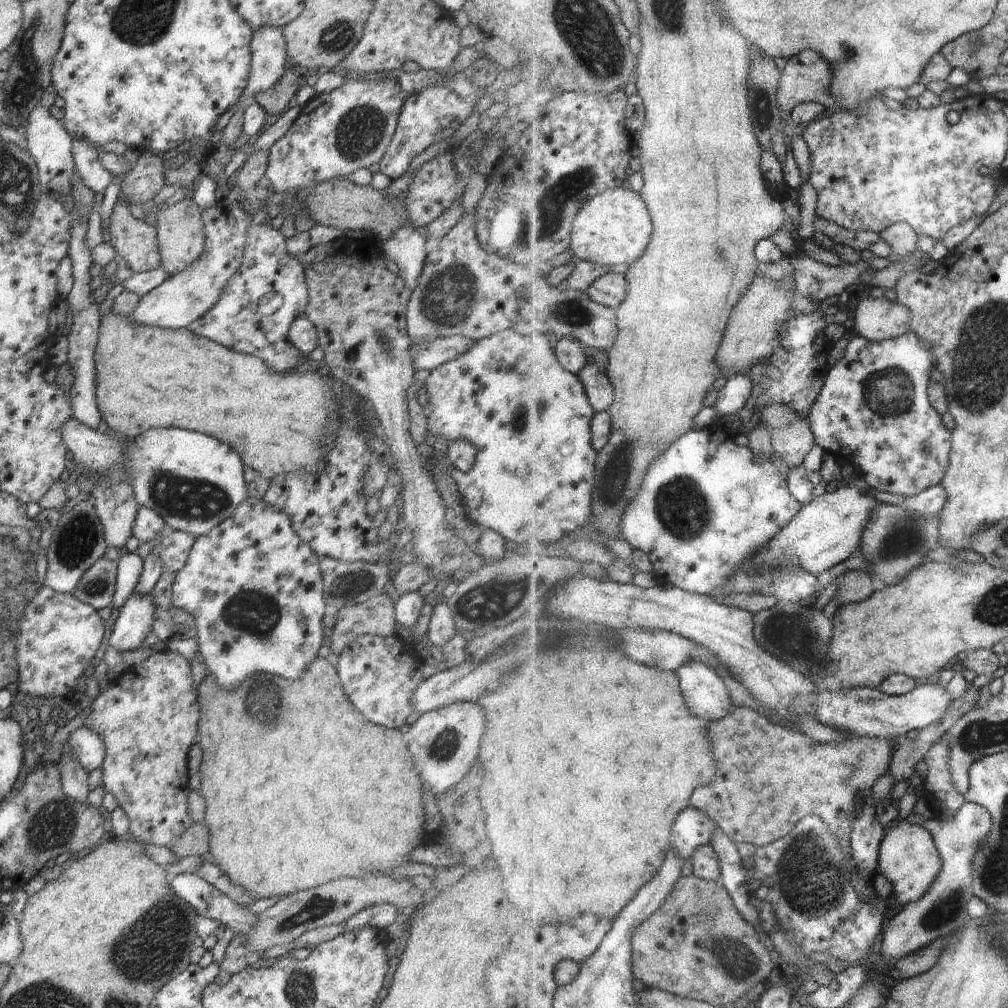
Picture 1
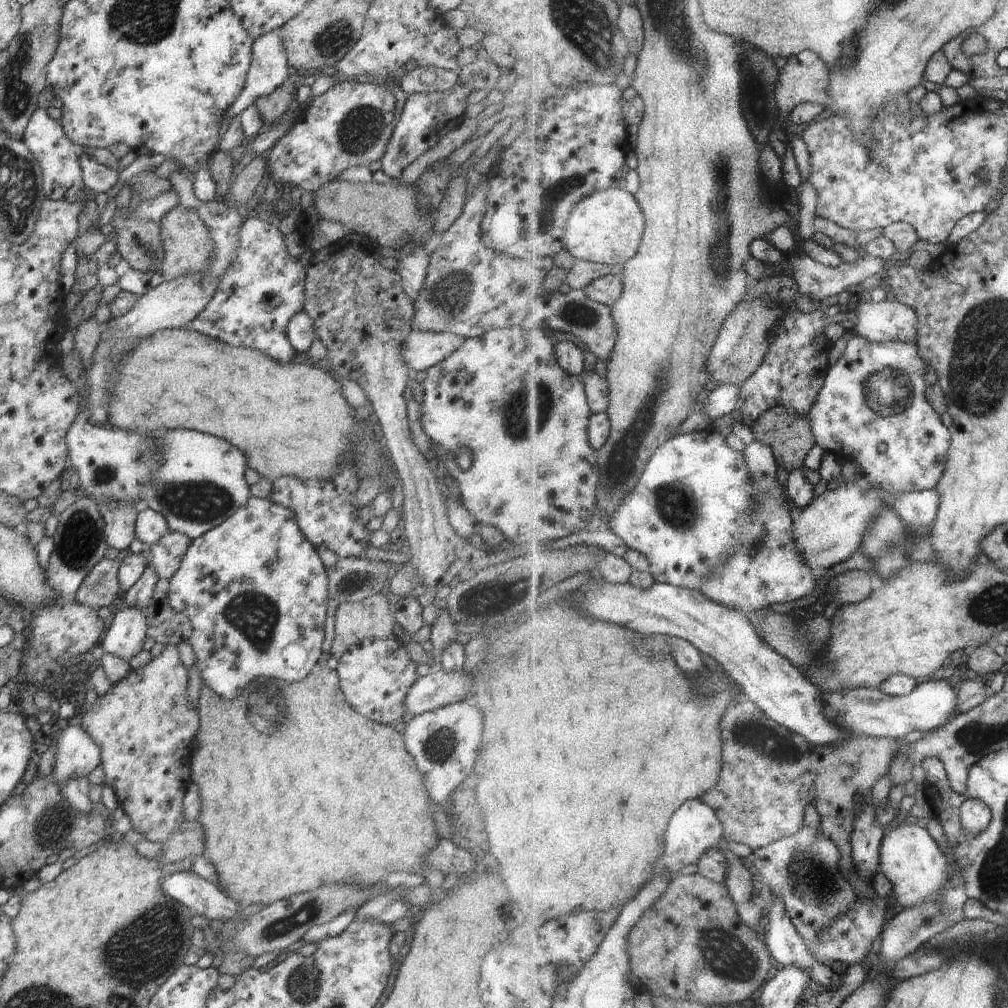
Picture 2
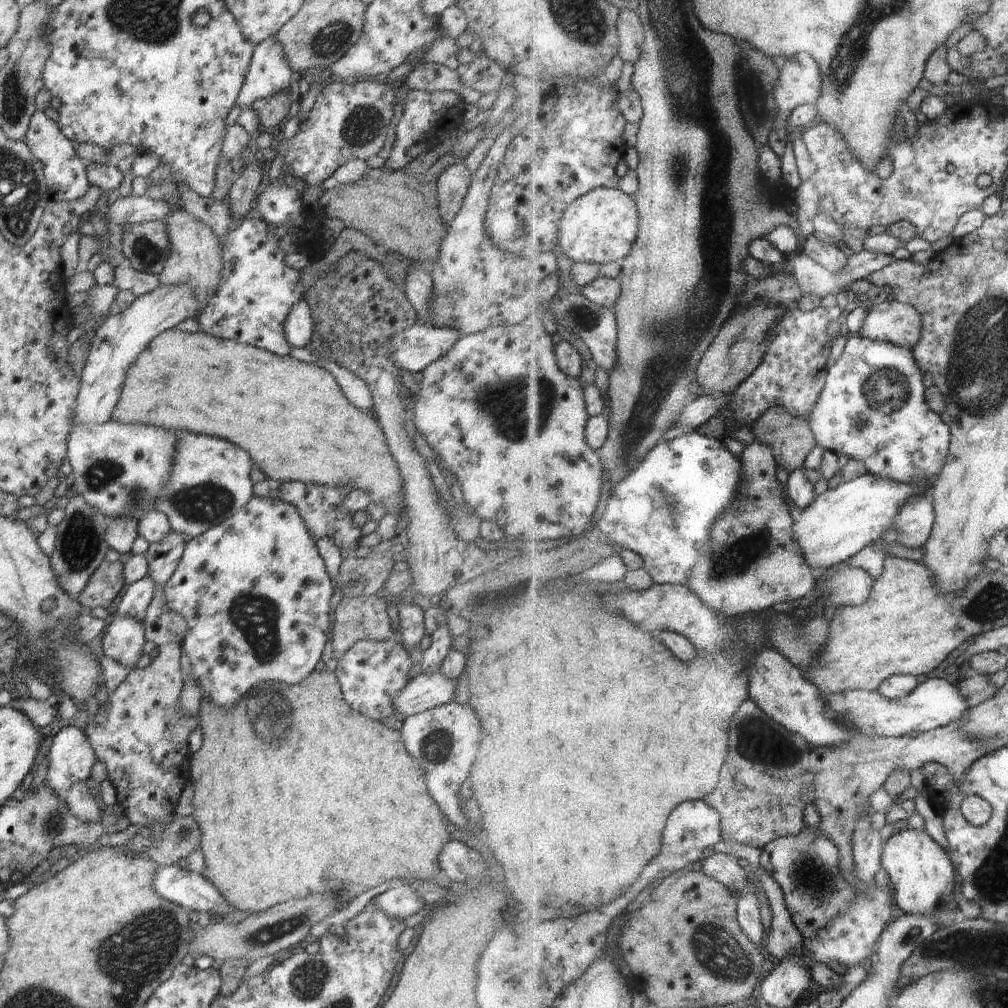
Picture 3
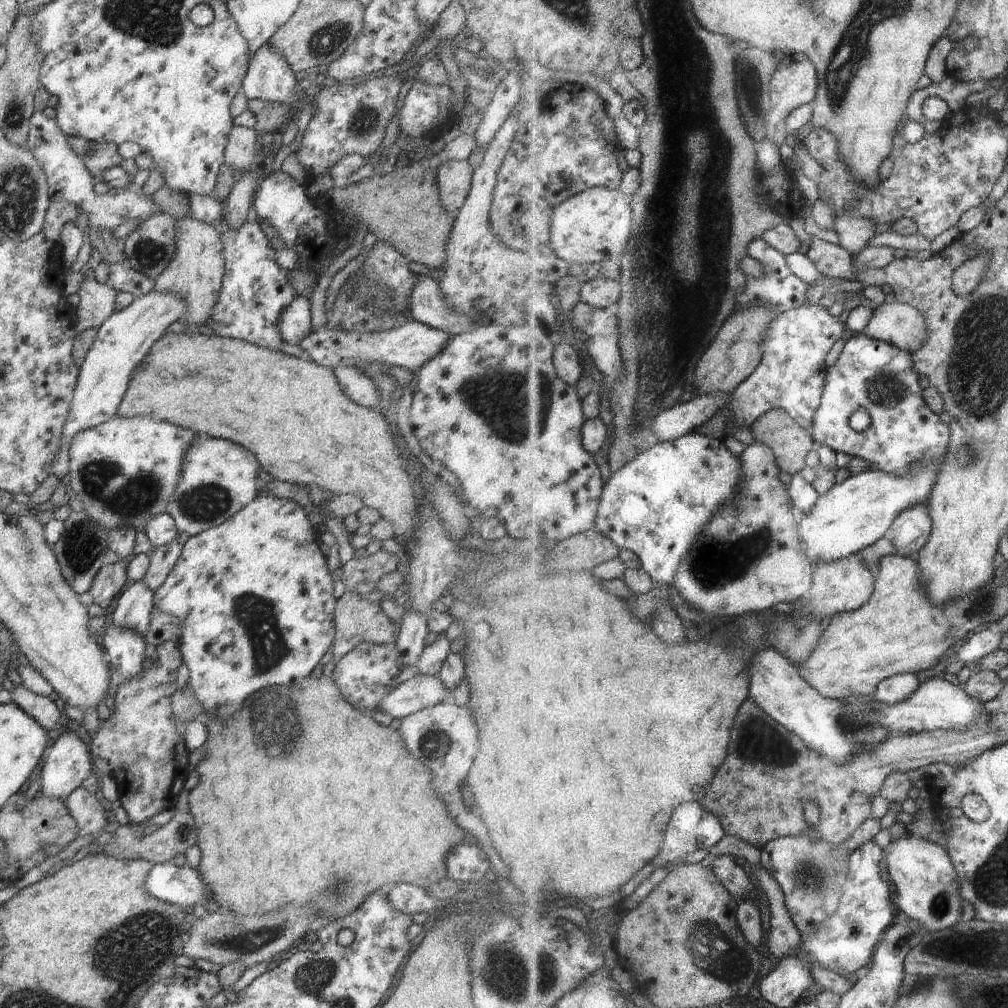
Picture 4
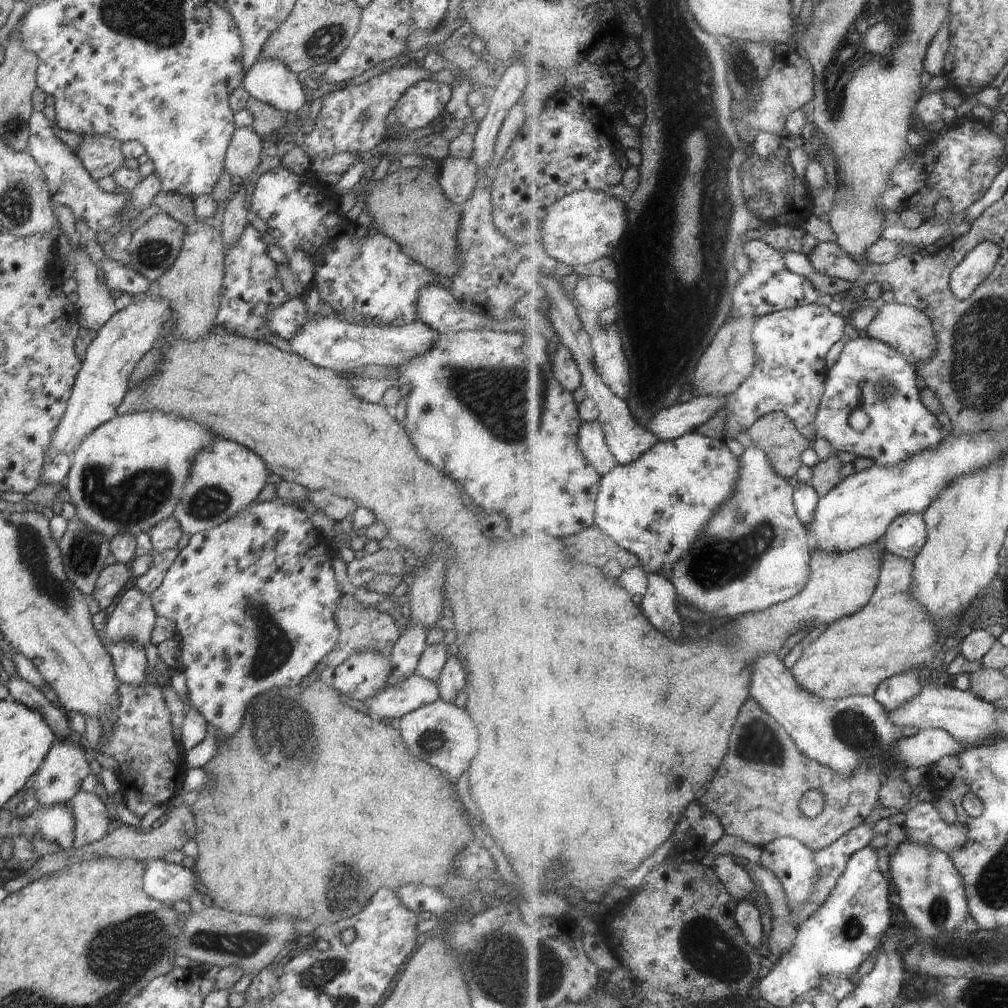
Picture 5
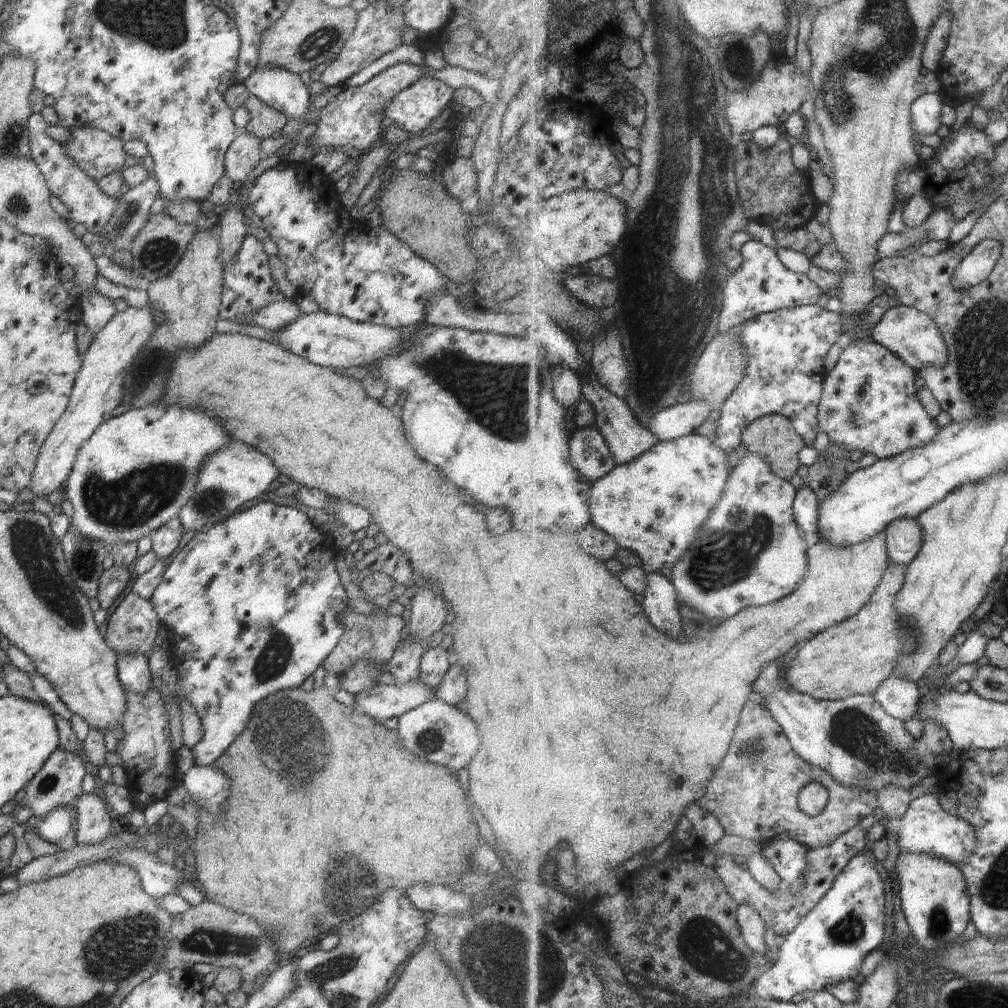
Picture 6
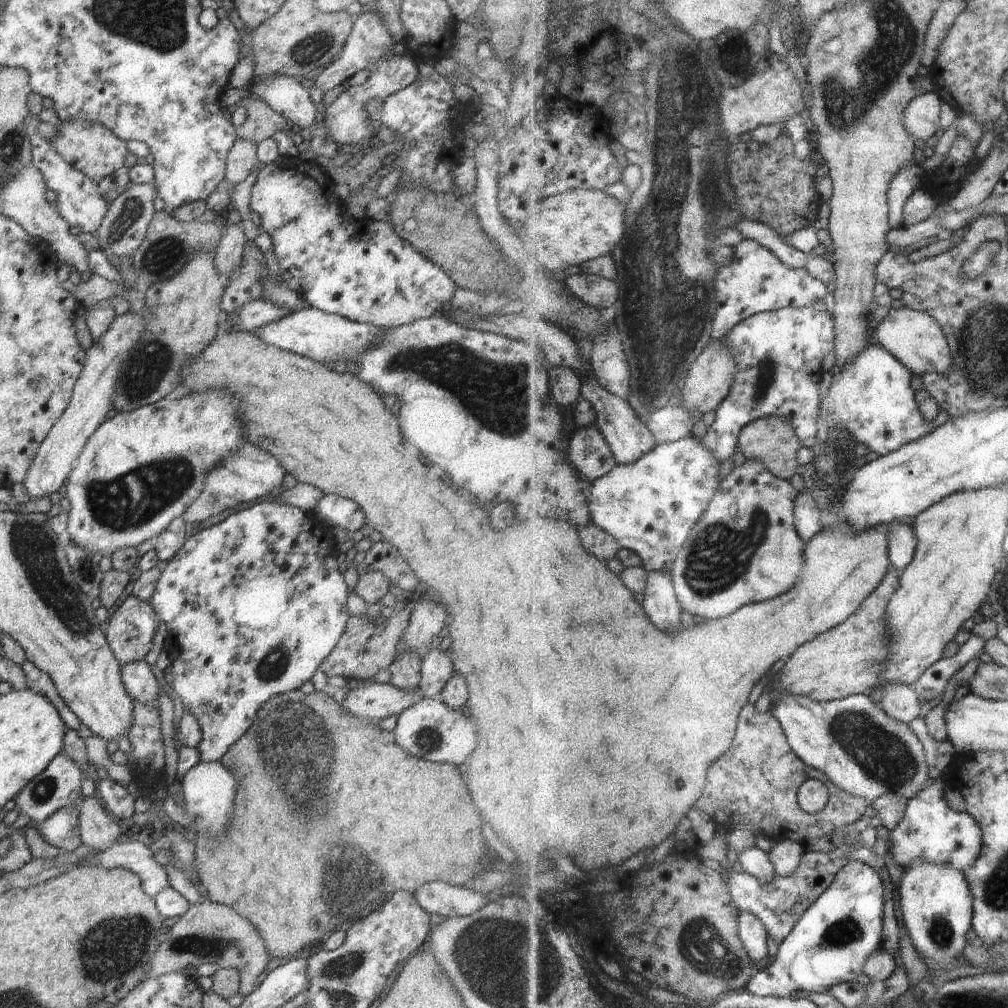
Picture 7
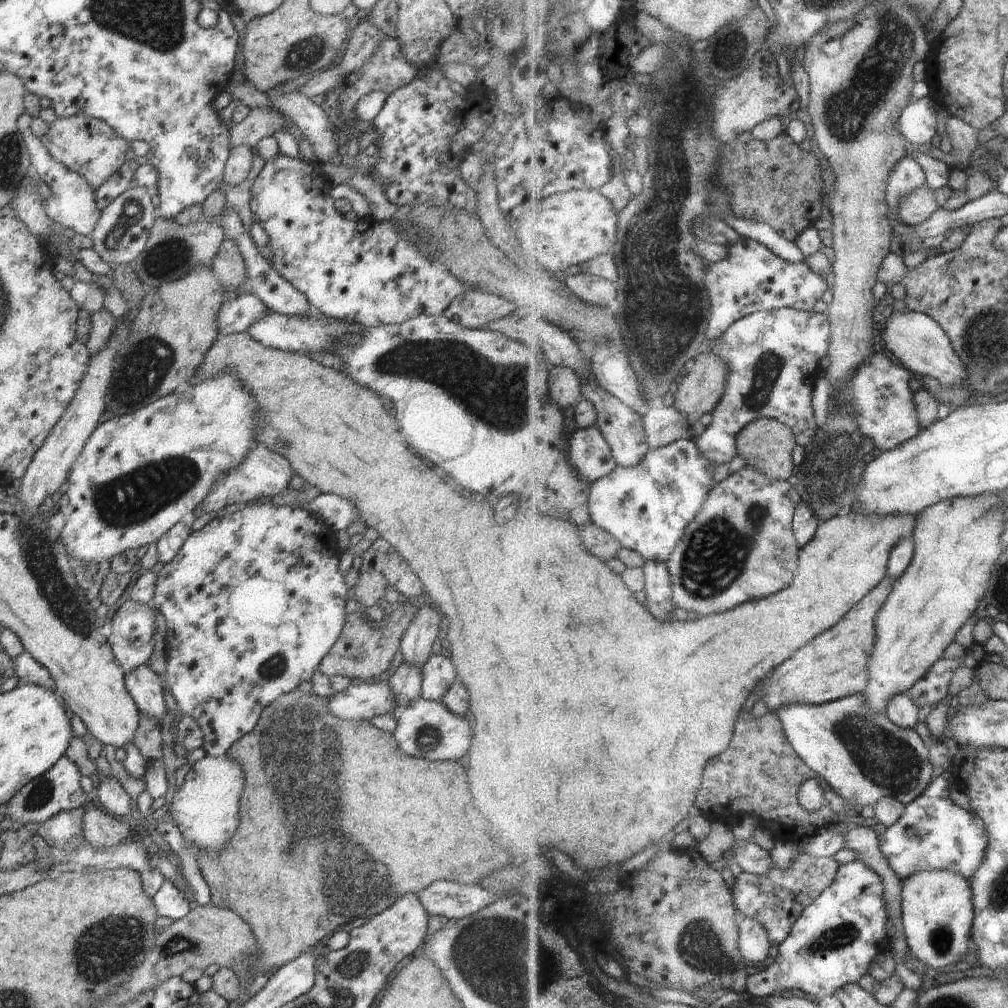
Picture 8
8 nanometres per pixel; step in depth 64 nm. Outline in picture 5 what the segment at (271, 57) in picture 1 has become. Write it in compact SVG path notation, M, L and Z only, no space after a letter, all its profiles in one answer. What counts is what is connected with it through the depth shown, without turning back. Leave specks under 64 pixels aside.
M261 55L245 73L243 88L250 97L292 114L296 114L311 99L301 76L280 60L262 58Z

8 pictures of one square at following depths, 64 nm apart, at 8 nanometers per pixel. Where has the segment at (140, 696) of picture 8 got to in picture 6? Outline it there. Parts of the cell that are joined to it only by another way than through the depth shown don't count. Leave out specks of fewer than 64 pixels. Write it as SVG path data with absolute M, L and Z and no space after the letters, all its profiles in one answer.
M116 654L116 666L121 685L128 692L144 694L152 688L152 676L148 667L148 659L144 654Z

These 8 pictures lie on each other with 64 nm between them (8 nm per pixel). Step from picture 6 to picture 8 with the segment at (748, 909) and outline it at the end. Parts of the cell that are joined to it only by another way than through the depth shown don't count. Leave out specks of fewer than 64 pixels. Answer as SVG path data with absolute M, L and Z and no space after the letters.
M742 916L741 927L741 950L749 962L754 966L758 964L756 970L760 970L770 964L770 950L772 950L772 940L768 929L756 918Z

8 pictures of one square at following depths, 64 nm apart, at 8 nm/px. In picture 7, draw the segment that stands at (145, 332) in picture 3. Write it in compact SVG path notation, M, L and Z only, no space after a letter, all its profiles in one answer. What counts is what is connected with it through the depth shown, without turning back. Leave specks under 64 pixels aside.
M131 310L122 316L115 316L108 330L100 336L100 340L94 341L93 345L85 351L84 370L80 372L74 384L68 408L42 441L28 470L28 476L23 482L26 494L31 500L59 492L67 482L74 462L86 446L89 436L96 432L100 423L106 418L106 414L112 410L112 398L114 398L114 388L118 384L120 366L128 358L128 352L142 338L144 328L146 324L141 311L132 313Z

